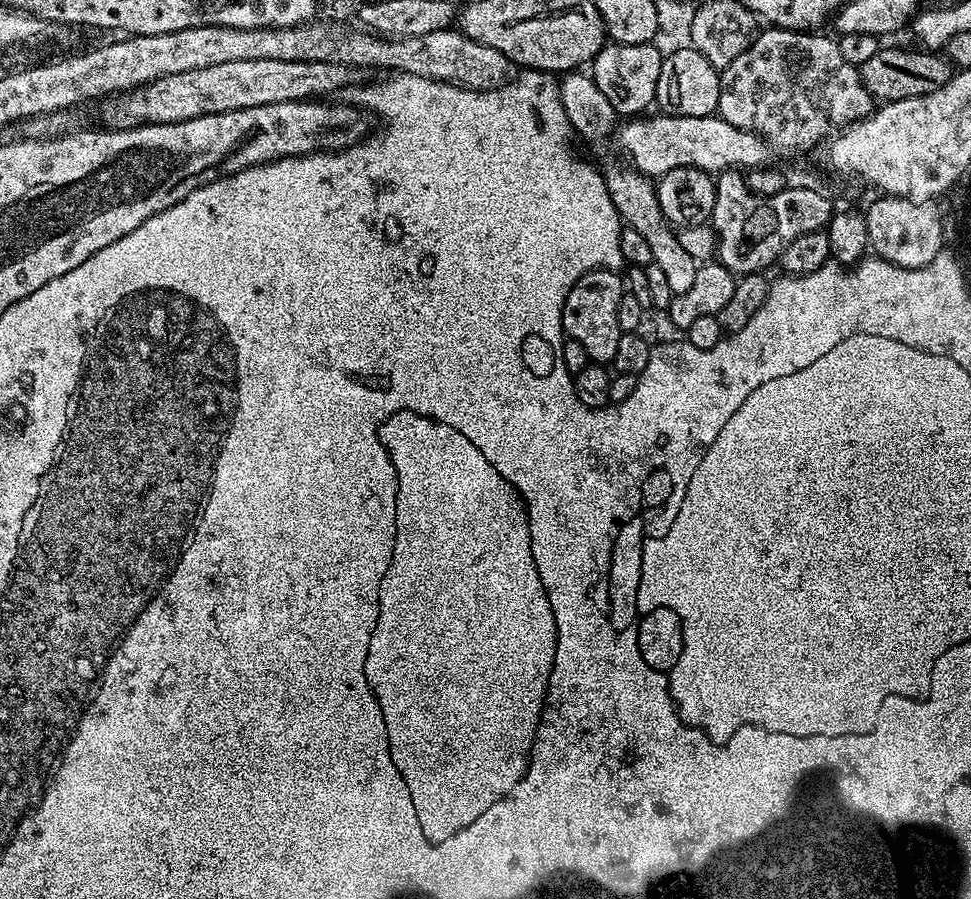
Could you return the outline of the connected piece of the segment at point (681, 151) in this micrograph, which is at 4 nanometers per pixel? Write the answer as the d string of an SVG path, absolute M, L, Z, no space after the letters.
M652 115L629 119L618 128L620 148L628 155L627 163L644 176L659 178L679 168L697 168L709 174L719 174L729 170L751 170L769 163L768 141L756 132L747 132L720 119L719 115Z

